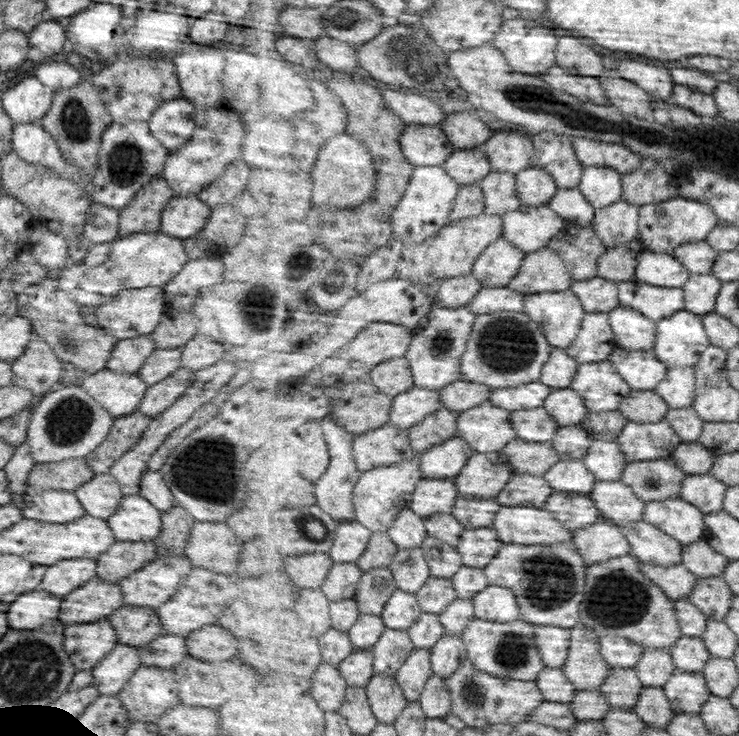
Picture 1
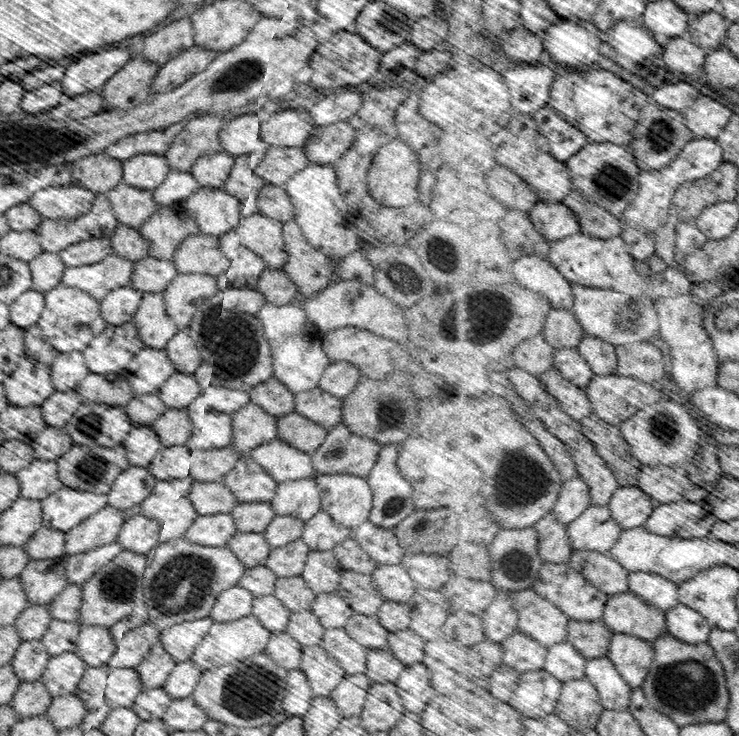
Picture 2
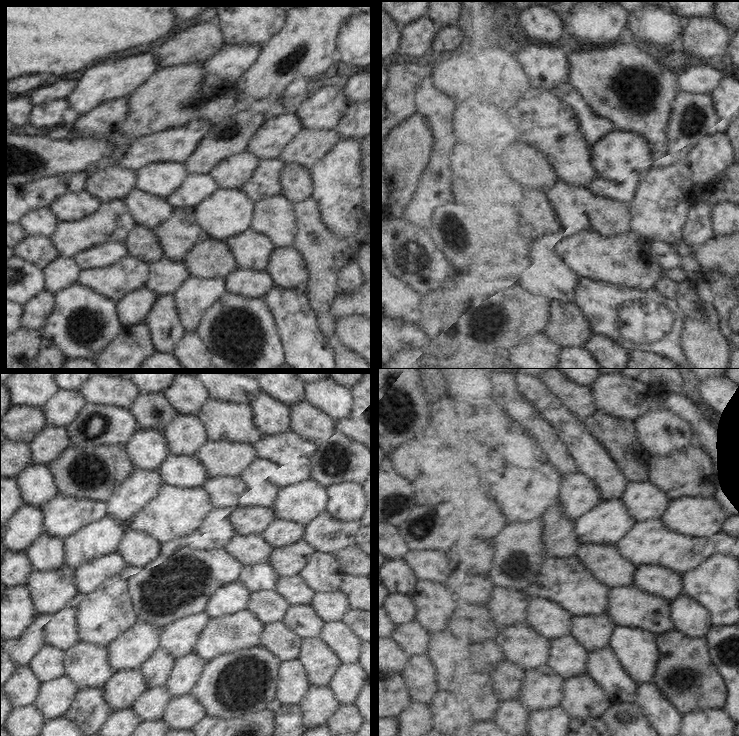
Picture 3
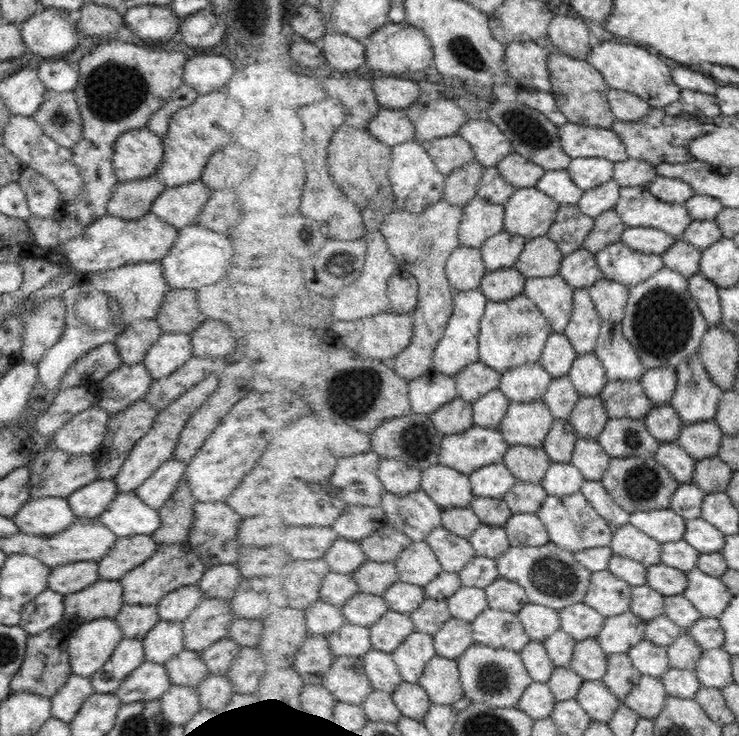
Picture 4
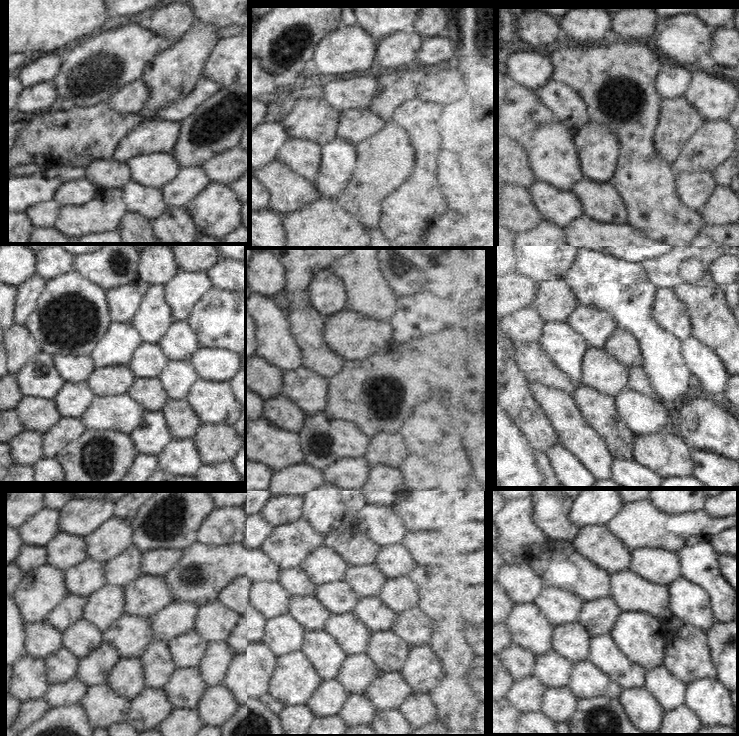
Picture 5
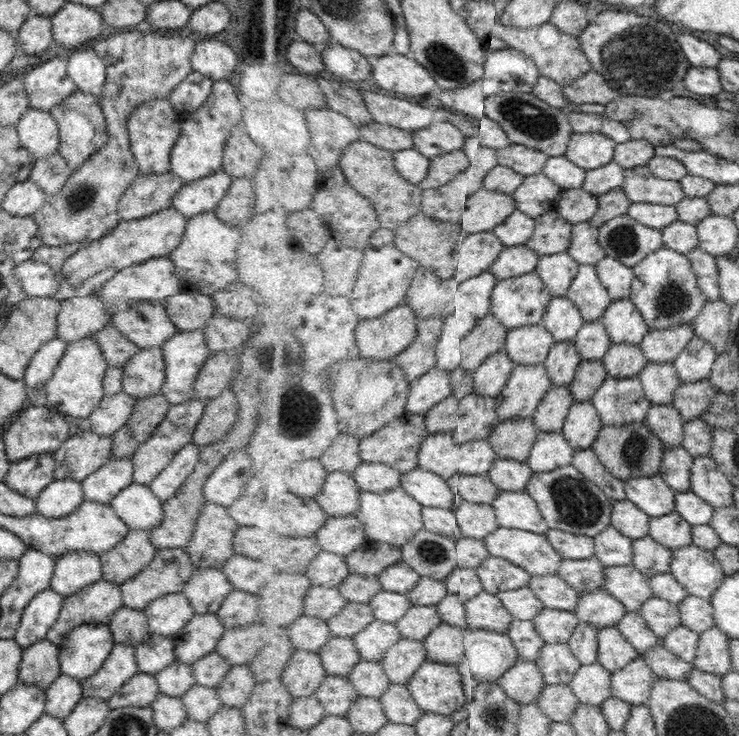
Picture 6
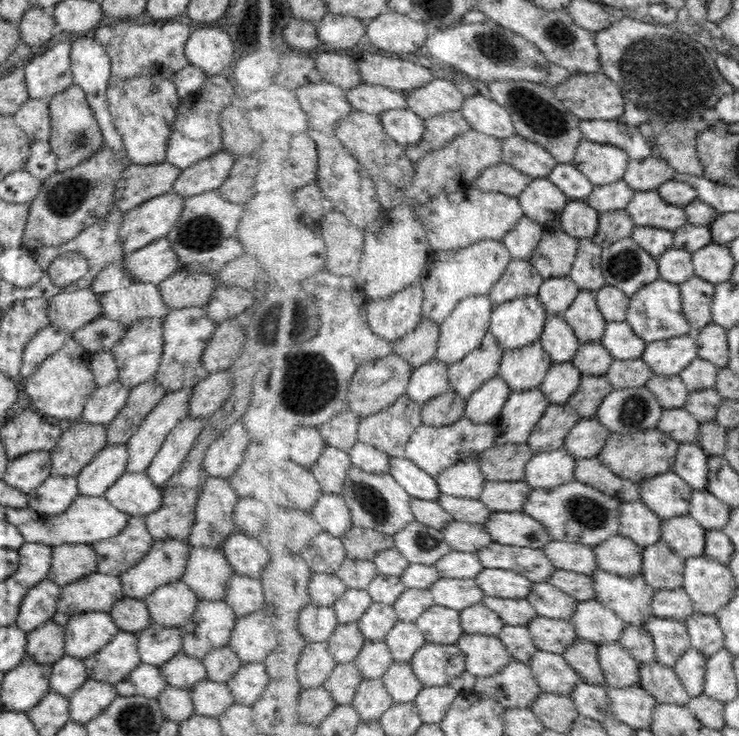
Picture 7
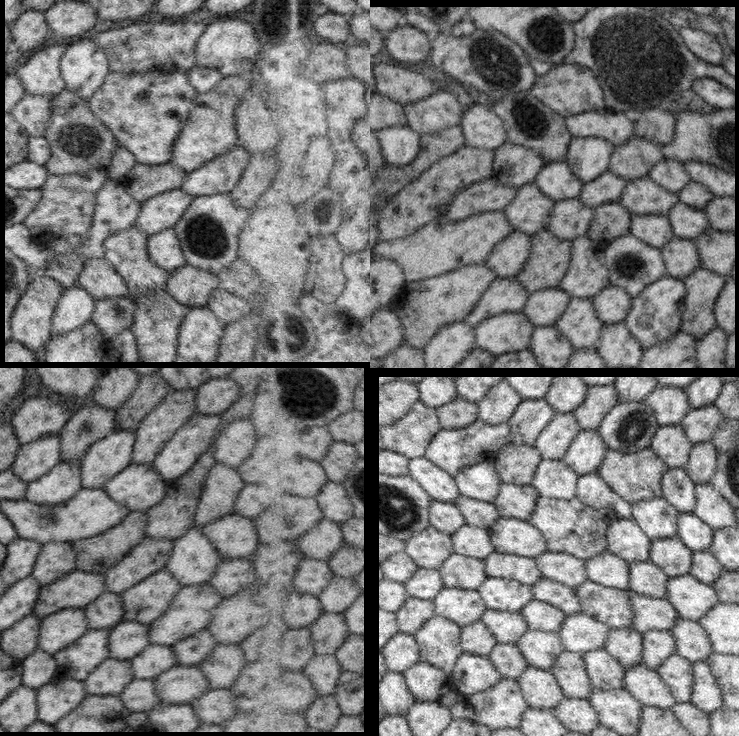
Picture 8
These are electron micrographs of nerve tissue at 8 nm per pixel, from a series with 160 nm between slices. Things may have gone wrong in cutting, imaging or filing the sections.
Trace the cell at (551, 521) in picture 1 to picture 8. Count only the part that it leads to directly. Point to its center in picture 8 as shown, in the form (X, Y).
(517, 537)

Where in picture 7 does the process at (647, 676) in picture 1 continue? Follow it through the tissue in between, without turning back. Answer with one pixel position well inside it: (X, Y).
(596, 622)

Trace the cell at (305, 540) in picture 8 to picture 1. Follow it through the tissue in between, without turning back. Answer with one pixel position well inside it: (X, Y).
(343, 582)

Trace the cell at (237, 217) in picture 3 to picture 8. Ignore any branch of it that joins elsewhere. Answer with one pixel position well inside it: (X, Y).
(531, 212)

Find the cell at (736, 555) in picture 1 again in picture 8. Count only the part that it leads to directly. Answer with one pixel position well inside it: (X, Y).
(698, 535)

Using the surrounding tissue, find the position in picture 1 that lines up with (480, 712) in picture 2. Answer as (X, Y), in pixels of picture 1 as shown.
(262, 704)

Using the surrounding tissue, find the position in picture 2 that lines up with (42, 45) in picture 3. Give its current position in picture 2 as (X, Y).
(31, 25)

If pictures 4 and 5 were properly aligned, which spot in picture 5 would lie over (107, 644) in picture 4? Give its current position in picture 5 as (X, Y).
(622, 640)

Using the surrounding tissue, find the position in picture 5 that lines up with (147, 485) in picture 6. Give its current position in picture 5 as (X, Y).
(593, 474)

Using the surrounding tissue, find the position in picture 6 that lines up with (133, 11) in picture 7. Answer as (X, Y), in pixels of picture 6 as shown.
(136, 16)

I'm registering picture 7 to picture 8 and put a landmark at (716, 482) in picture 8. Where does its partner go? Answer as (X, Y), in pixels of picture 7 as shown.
(725, 455)

